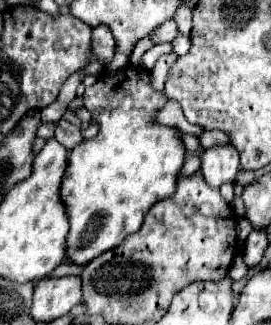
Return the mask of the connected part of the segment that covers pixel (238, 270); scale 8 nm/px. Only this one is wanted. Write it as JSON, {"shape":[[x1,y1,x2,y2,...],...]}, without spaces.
{"shape":[[236,255,235,260,232,261,228,276,234,281,237,281,247,275,249,269,245,265,242,256]]}

